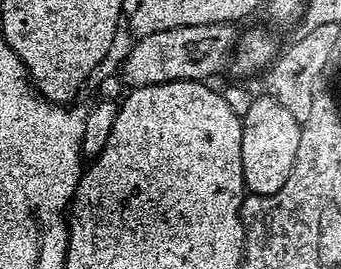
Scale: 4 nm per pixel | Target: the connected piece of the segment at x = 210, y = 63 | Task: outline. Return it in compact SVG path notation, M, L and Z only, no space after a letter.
M200 24L188 28L168 28L168 32L152 32L152 36L144 36L135 41L130 55L122 62L120 77L127 87L151 86L165 82L200 82L210 80L213 74L218 74L231 61L236 49L235 27L230 24Z

